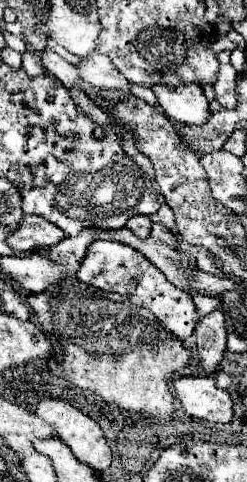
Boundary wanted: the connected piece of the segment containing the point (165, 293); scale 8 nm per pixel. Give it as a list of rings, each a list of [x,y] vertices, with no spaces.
[[[114,240],[92,242],[76,272],[76,278],[100,290],[120,294],[128,298],[134,306],[146,306],[154,314],[154,318],[160,322],[160,326],[180,342],[190,338],[194,332],[196,306],[192,302],[192,296],[188,292],[178,290],[174,284],[170,284],[162,276],[162,272],[150,264],[150,260],[146,260],[140,252],[134,252],[134,248],[122,242],[114,242]]]

